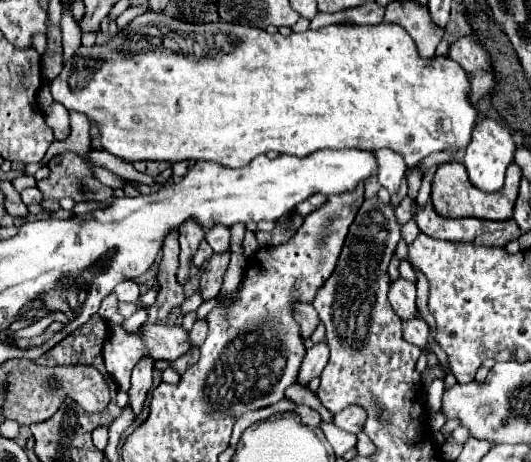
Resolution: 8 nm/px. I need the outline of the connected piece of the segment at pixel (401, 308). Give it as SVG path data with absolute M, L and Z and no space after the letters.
M395 279L389 289L389 303L393 311L401 319L413 319L417 307L415 307L415 285L407 279Z

